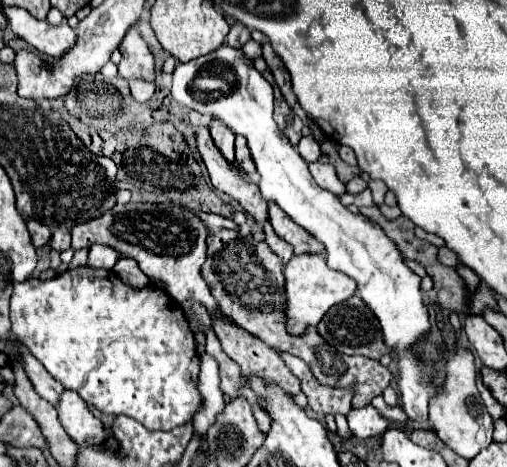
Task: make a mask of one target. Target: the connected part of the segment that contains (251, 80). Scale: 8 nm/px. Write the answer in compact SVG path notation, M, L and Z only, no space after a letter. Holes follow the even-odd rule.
M221 45L219 49L199 59L177 63L171 95L177 103L193 111L221 119L233 133L247 139L253 161L257 165L257 173L261 175L261 195L267 201L275 201L291 219L295 219L295 223L305 227L325 245L329 267L343 271L345 275L355 279L357 295L367 303L367 307L375 313L383 327L385 343L395 347L399 363L397 381L403 411L415 423L427 421L427 405L437 387L431 377L431 367L423 365L411 351L411 347L423 337L423 333L429 331L429 315L427 307L421 301L419 289L421 277L403 263L399 249L377 223L373 223L365 215L351 213L337 195L323 191L313 181L307 163L273 121L273 89L267 79L253 67L253 61L249 61L241 49ZM203 77L213 77L227 83L219 99L201 99L203 89L199 89L201 83L197 81Z

